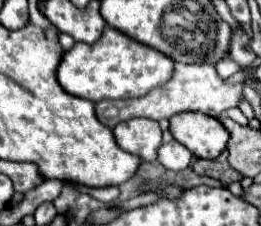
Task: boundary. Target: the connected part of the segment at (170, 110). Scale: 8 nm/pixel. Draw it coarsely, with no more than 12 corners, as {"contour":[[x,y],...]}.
{"contour":[[176,63],[174,77],[140,99],[104,99],[108,127],[185,111],[220,117],[244,99],[242,83],[212,63]]}

